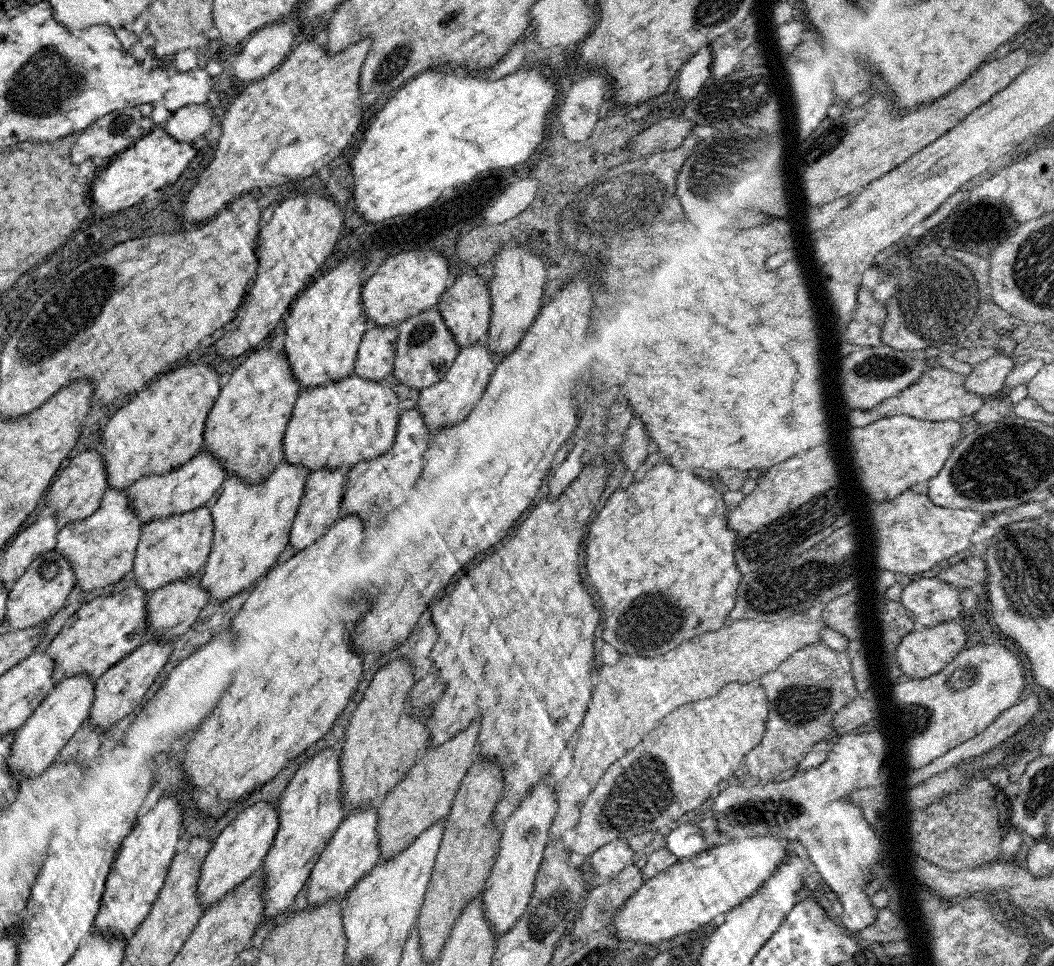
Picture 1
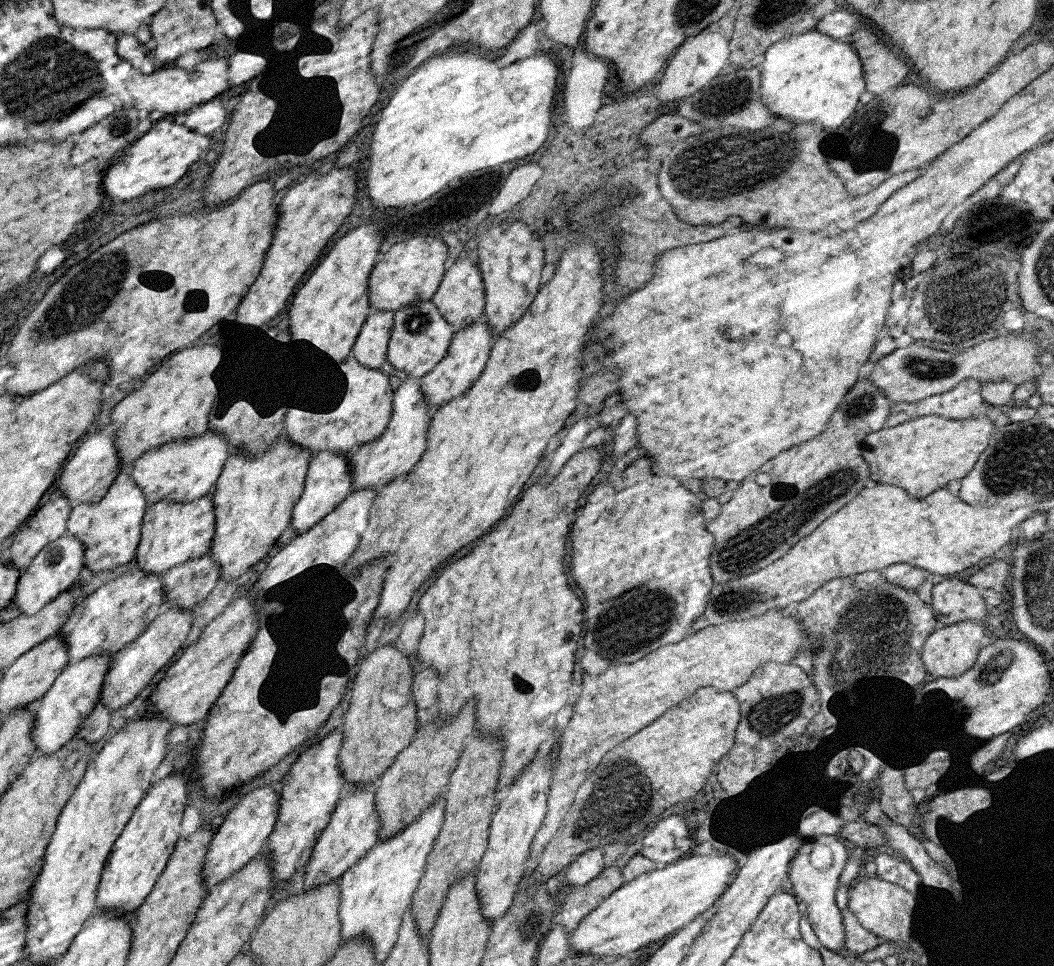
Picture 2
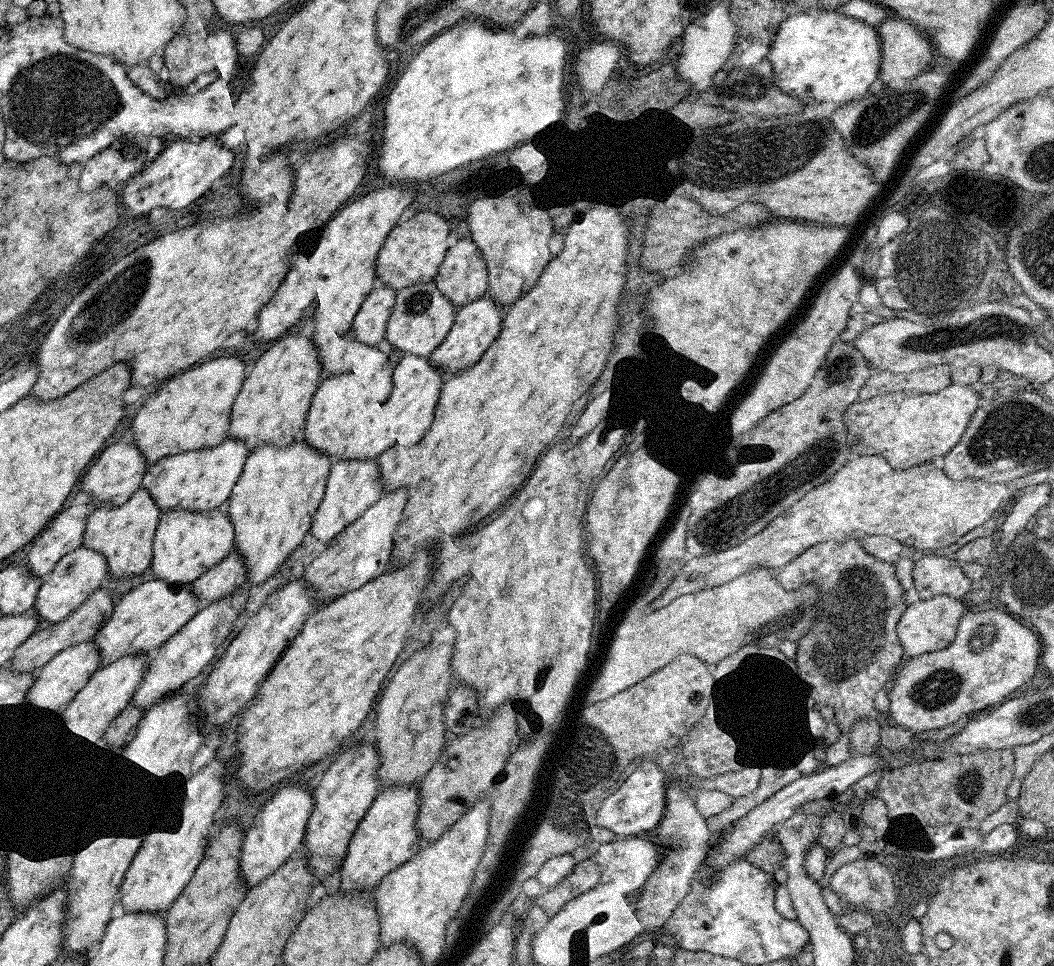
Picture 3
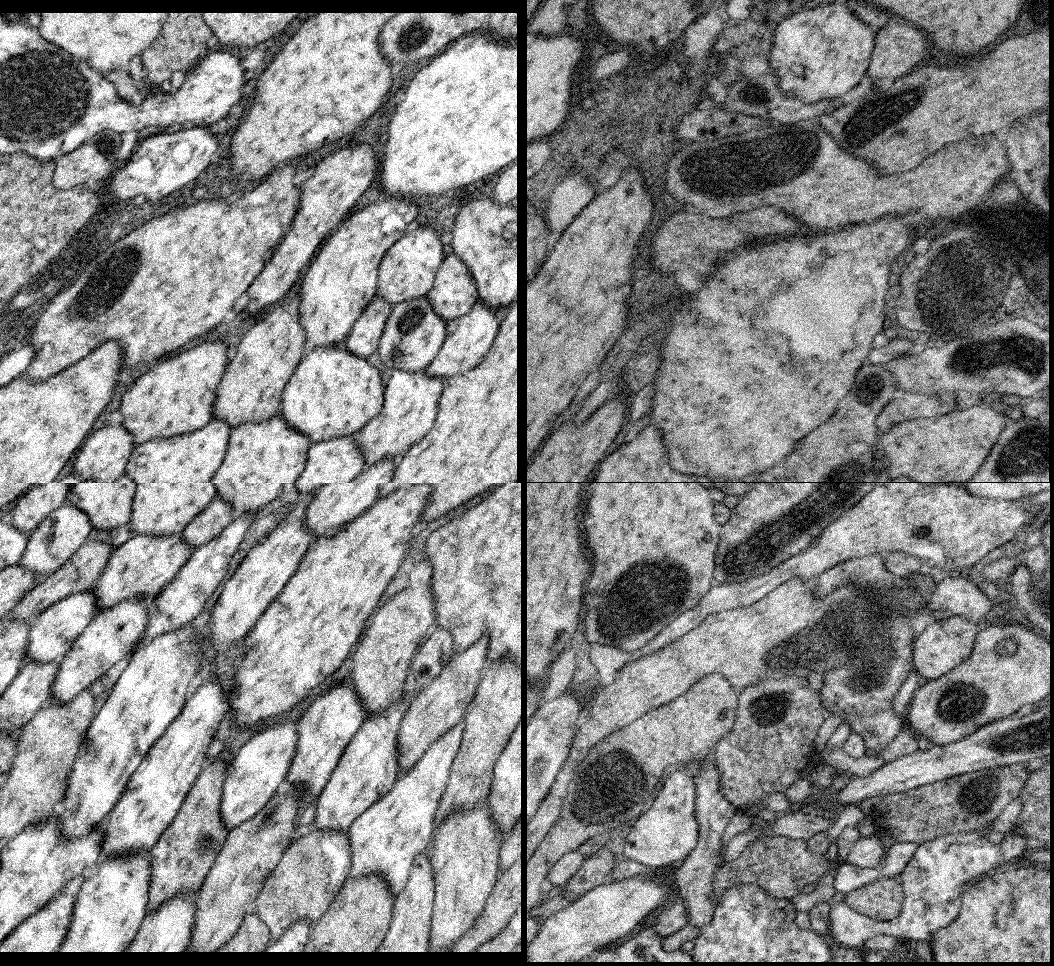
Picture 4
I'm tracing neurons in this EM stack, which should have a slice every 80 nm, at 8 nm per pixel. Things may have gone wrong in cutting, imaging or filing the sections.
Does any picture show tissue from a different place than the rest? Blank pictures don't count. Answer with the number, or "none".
none

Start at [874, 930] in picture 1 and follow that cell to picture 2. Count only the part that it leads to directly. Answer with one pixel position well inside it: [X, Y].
[858, 941]

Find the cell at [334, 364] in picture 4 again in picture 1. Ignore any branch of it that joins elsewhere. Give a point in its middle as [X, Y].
[334, 426]

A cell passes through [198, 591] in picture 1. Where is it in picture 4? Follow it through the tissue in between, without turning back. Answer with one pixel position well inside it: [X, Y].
[209, 523]

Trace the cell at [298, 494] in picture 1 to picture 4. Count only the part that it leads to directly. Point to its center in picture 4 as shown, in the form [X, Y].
[262, 461]

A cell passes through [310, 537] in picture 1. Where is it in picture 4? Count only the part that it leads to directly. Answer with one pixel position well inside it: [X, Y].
[330, 466]

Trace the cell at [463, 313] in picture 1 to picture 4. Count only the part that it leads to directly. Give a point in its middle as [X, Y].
[453, 294]

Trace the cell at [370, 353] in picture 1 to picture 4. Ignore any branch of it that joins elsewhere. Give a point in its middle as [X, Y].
[364, 337]

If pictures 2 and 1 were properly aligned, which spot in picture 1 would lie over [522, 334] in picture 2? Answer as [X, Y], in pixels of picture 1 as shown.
[530, 337]

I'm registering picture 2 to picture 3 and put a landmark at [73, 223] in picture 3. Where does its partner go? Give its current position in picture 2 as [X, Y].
[61, 204]

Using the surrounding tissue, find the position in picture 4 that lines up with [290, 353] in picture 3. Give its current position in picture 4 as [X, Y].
[265, 346]

